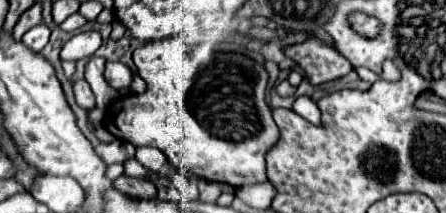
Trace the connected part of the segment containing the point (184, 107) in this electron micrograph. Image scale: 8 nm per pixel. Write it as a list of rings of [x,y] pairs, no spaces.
[[[167,37],[141,45],[133,53],[137,75],[145,81],[147,91],[141,95],[119,97],[111,107],[107,121],[115,125],[115,131],[123,141],[135,147],[155,147],[167,155],[173,167],[181,167],[195,177],[207,181],[229,183],[233,187],[265,183],[265,153],[279,139],[279,129],[271,117],[271,109],[265,101],[267,71],[263,65],[237,53],[217,53],[203,71],[195,71],[193,53],[185,49],[179,37]]]

